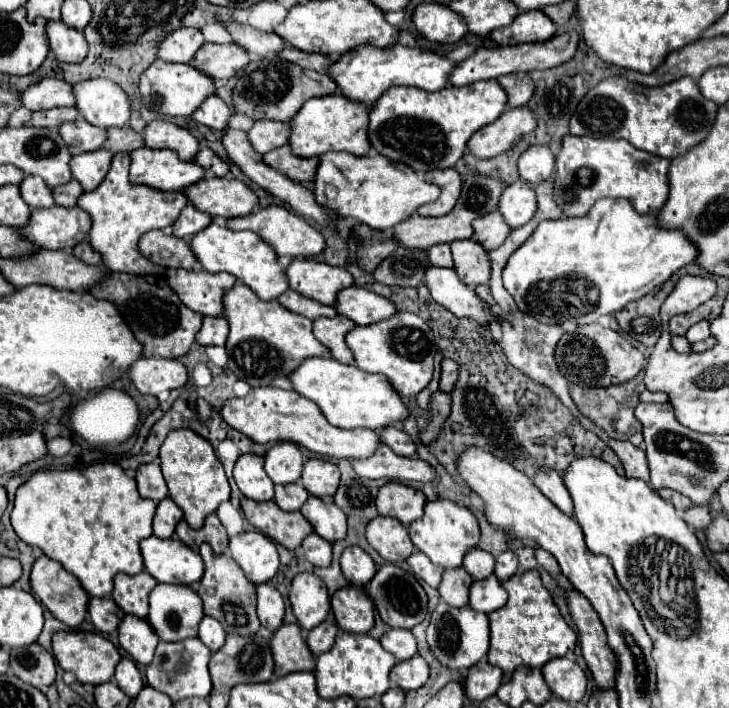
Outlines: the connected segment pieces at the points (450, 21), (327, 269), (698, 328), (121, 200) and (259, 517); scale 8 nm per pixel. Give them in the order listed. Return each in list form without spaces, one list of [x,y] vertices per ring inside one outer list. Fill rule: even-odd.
[[[424,2],[416,6],[412,22],[422,38],[438,44],[454,44],[466,34],[466,24],[462,16],[452,12],[448,6],[436,2]]]
[[[292,260],[284,274],[292,290],[328,306],[334,304],[334,298],[342,288],[354,284],[354,278],[344,268],[314,260]]]
[[[702,320],[700,324],[692,326],[688,332],[686,332],[686,338],[688,342],[700,342],[700,340],[706,340],[710,336],[710,330],[708,330],[708,320]]]
[[[124,152],[116,154],[104,182],[96,190],[84,192],[78,198],[78,206],[92,218],[88,242],[96,252],[100,252],[104,266],[112,272],[118,270],[140,276],[162,274],[164,272],[162,266],[152,264],[138,252],[138,240],[148,230],[172,226],[182,208],[186,206],[186,196],[182,192],[162,192],[150,186],[134,186],[128,182],[128,168],[130,168],[130,156]]]
[[[242,498],[242,510],[254,528],[258,528],[274,542],[286,546],[288,550],[296,550],[312,532],[310,522],[300,512],[284,512],[276,506],[274,500],[254,502]]]

